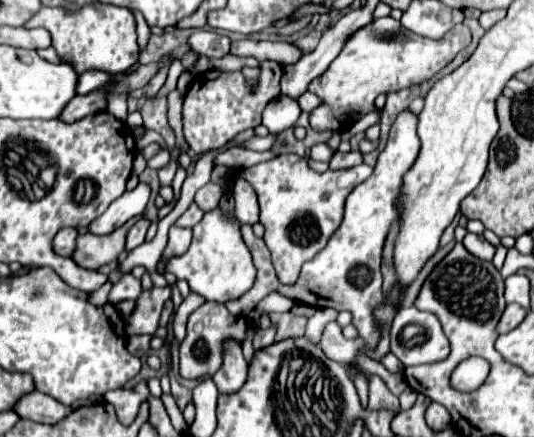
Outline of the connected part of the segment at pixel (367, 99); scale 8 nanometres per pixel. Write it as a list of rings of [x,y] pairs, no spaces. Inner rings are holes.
[[[382,17],[356,31],[344,45],[342,53],[334,63],[314,79],[308,86],[310,93],[316,93],[322,99],[322,105],[310,113],[310,125],[316,131],[334,131],[344,129],[348,123],[356,123],[366,113],[374,111],[374,99],[380,93],[398,91],[410,85],[418,85],[442,67],[446,67],[458,51],[468,47],[472,41],[470,29],[466,25],[456,25],[440,41],[418,37],[416,33],[404,33],[400,21],[392,17]],[[328,89],[328,91],[326,91]]]

